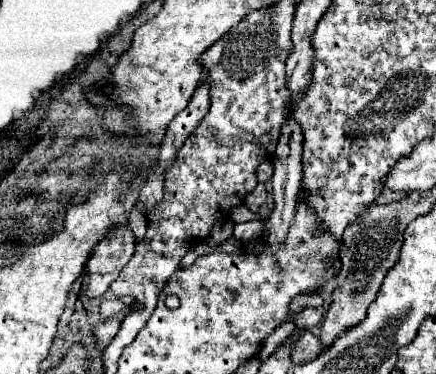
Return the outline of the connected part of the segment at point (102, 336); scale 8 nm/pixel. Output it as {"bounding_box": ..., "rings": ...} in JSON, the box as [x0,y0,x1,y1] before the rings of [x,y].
{"bounding_box":[95,312,127,348],"rings":[[[119,312],[115,318],[99,324],[99,326],[95,328],[95,336],[99,338],[99,346],[101,346],[101,348],[105,348],[105,346],[113,340],[113,336],[117,334],[119,324],[121,324],[121,320],[125,318],[125,314],[127,314],[127,312]]]}

